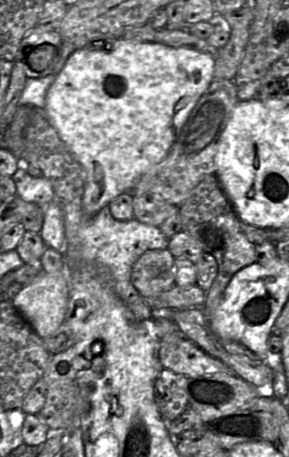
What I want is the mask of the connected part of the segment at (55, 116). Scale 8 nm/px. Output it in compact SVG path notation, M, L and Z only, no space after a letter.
M122 37L94 41L83 48L74 50L68 57L64 67L56 75L55 81L47 91L44 112L50 124L57 131L61 141L86 171L86 184L81 199L82 211L85 215L89 217L96 215L118 195L131 191L145 173L168 155L191 111L214 80L215 61L216 56L206 52L170 47L156 42L131 41Z

